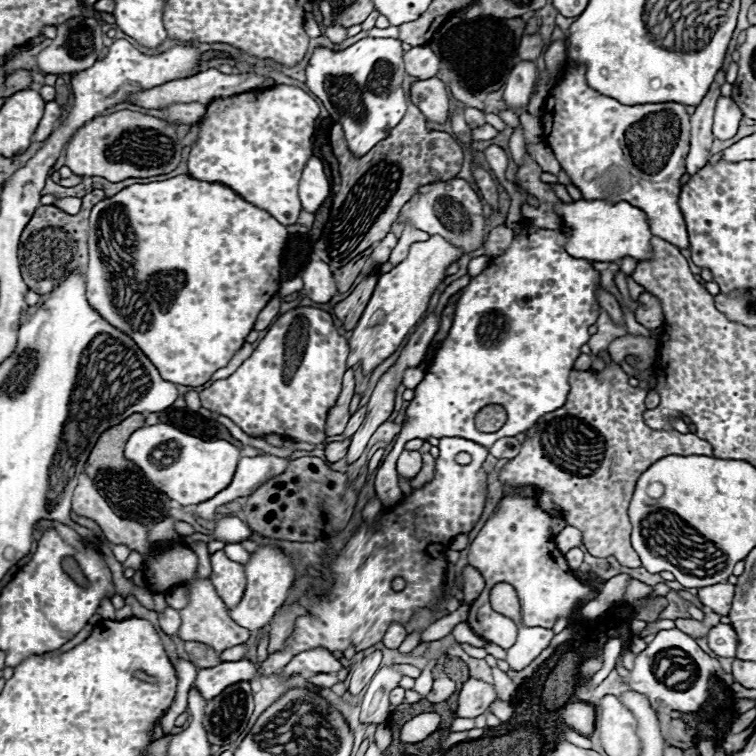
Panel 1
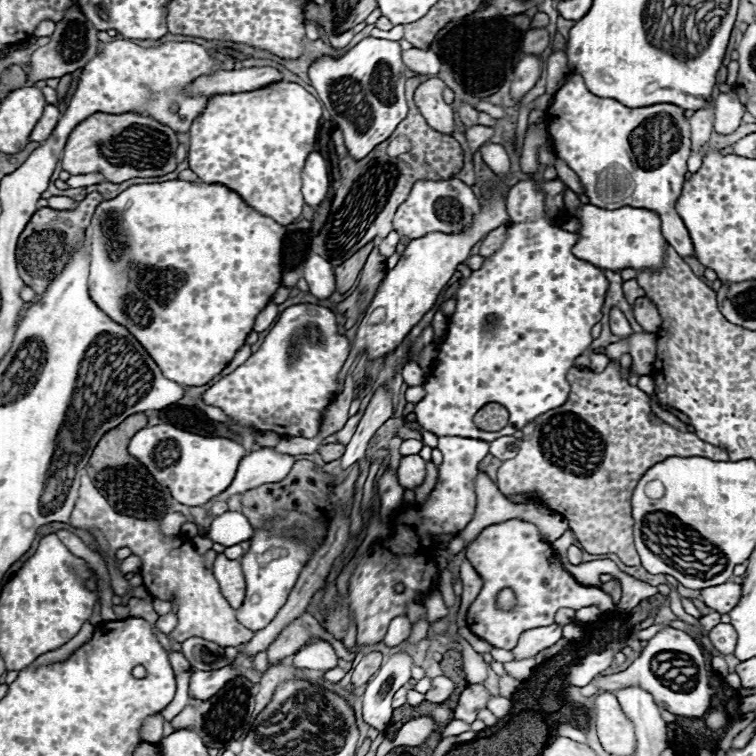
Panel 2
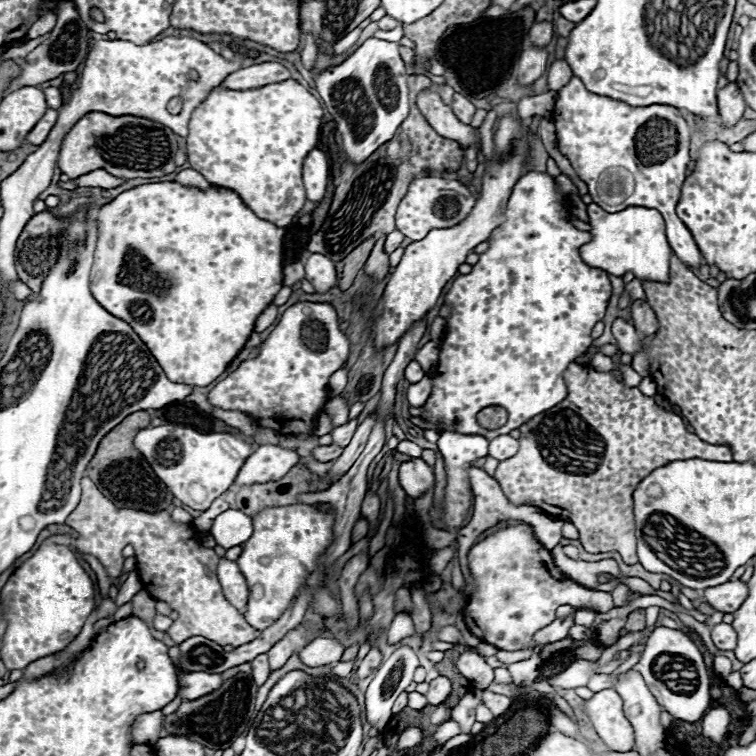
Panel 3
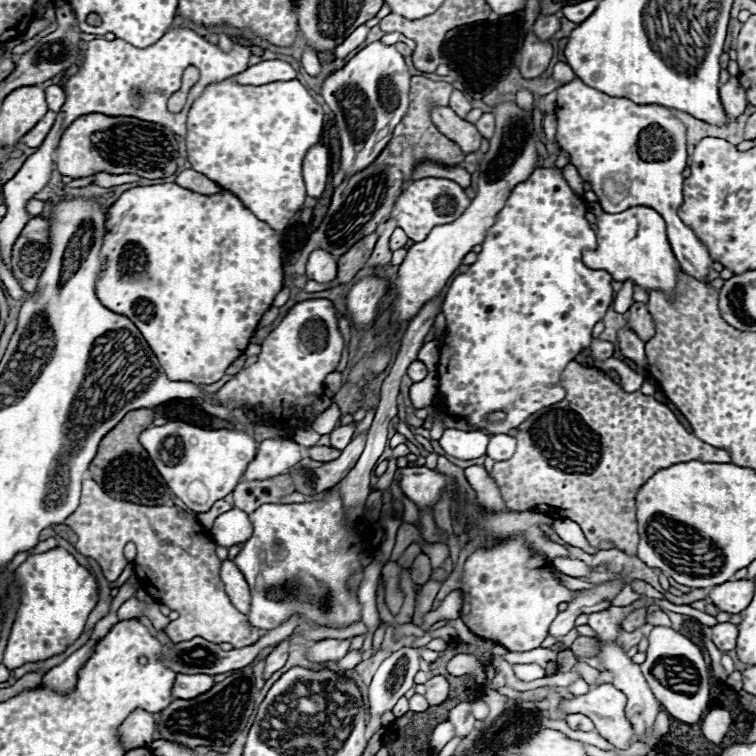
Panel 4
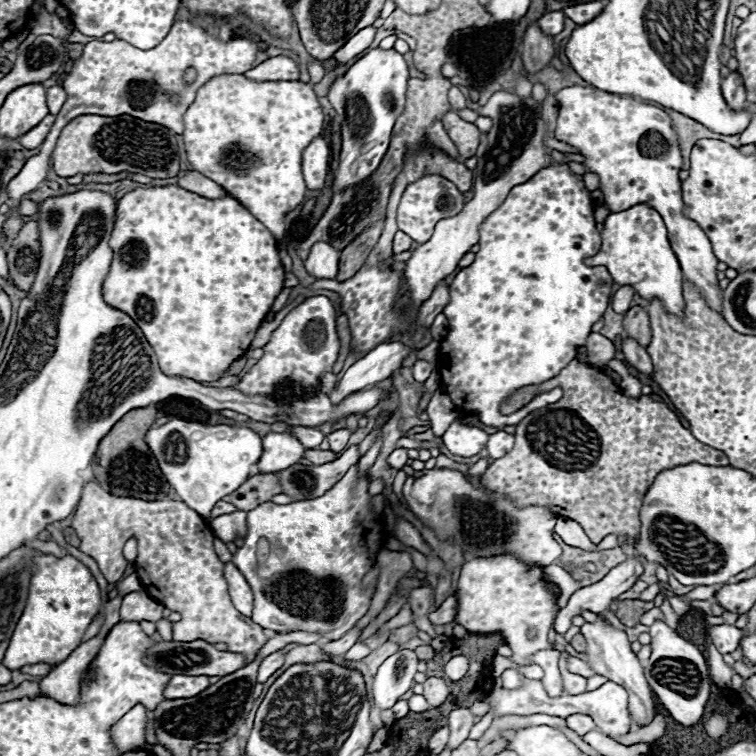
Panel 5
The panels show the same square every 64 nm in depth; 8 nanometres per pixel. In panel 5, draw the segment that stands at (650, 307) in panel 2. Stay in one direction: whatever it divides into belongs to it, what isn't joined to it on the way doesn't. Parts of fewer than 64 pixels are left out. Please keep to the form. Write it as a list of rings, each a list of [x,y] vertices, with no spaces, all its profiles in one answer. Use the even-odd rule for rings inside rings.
[[[632,306],[626,316],[624,316],[624,336],[626,338],[634,338],[640,346],[648,346],[650,344],[650,324],[648,324],[648,314],[644,308],[640,306]]]

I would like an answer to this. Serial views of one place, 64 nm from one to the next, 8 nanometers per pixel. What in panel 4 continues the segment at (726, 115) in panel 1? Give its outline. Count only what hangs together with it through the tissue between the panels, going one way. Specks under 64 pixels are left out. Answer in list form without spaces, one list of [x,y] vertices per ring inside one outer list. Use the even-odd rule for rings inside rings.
[[[732,76],[726,84],[720,86],[720,100],[722,100],[724,110],[726,110],[726,114],[730,118],[738,118],[744,112],[744,108],[748,106],[748,102],[746,102],[744,88],[740,86],[740,82],[738,82],[736,76]]]

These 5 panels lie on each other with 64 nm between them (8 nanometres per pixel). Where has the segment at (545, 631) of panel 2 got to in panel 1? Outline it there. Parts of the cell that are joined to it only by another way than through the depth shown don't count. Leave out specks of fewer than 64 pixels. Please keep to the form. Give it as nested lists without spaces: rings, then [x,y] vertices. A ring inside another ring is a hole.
[[[520,628],[518,632],[518,640],[512,648],[506,650],[506,662],[514,668],[514,670],[522,670],[526,668],[544,648],[548,648],[548,644],[554,638],[554,630],[552,628]]]

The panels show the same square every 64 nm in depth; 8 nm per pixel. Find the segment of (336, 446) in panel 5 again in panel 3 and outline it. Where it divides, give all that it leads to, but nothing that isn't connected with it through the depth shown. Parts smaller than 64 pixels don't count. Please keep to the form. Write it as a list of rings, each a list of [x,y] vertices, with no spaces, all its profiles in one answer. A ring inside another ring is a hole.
[[[350,420],[350,422],[346,422],[344,426],[334,428],[334,430],[332,430],[332,440],[334,440],[334,444],[338,444],[338,446],[344,448],[344,446],[350,442],[352,434],[356,432],[356,428],[358,428],[358,420]]]

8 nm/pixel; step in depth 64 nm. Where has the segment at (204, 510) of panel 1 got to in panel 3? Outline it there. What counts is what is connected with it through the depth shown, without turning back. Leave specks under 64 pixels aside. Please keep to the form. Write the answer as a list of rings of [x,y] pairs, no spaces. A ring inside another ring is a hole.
[[[262,444],[240,468],[234,488],[240,488],[242,484],[262,484],[262,482],[280,480],[292,466],[298,464],[298,460],[300,454],[292,448]]]

